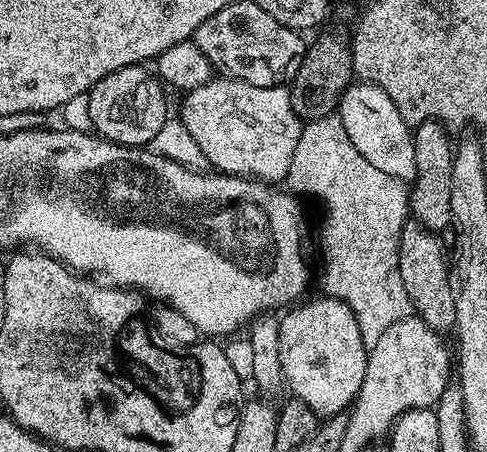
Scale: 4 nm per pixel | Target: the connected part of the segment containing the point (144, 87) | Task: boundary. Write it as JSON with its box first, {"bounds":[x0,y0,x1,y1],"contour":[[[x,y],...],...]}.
{"bounds":[87,65,167,148],"contour":[[[141,65],[124,67],[115,73],[107,73],[87,92],[87,119],[92,130],[103,139],[123,143],[128,147],[144,148],[163,129],[167,118],[165,112],[166,88],[156,74],[145,72]]]}

